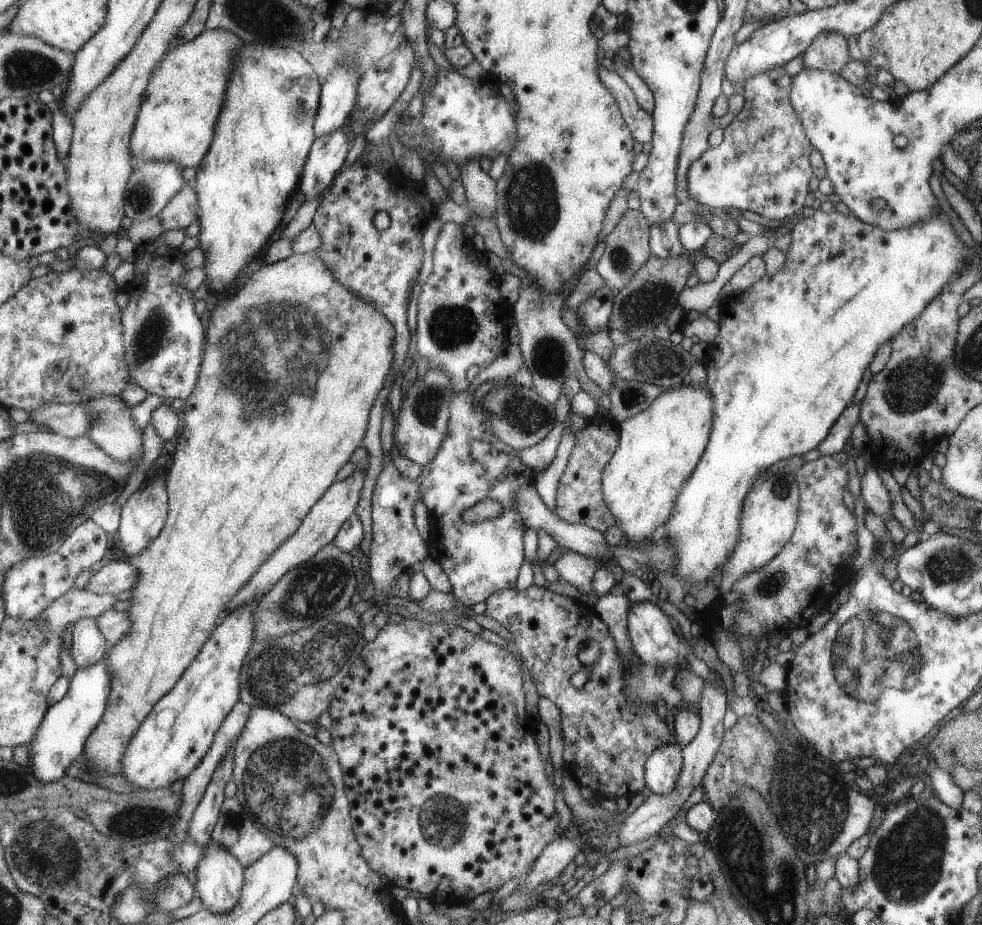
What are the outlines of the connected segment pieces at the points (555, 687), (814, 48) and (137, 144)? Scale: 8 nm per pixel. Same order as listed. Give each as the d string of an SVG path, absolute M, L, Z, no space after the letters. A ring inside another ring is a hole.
M536 584L528 586L525 590L518 591L515 588L510 589L501 589L496 590L493 594L487 596L484 600L485 603L485 616L489 616L493 620L502 624L509 632L512 634L512 639L514 640L511 644L512 649L515 650L517 656L519 655L520 659L523 660L523 666L527 668L527 672L530 674L530 678L536 688L536 692L539 696L548 698L558 709L561 717L561 732L562 732L562 762L565 765L566 771L577 781L581 787L590 788L595 797L601 796L601 798L607 799L617 799L620 796L630 798L635 795L637 792L641 792L645 788L645 762L648 756L656 749L663 746L668 742L669 732L667 732L667 723L665 720L661 722L661 718L655 714L655 708L653 705L647 703L646 705L636 705L631 707L626 700L626 697L622 693L622 676L624 675L623 664L618 655L618 649L614 643L614 637L610 635L610 631L607 628L607 625L599 618L598 613L594 611L592 607L588 607L587 604L583 603L583 600L576 599L575 596L565 596L565 595L556 595L552 591L546 589L545 586L538 587ZM587 638L592 638L595 642L599 643L600 656L589 669L590 673L587 678L587 681L581 688L574 688L569 684L568 680L571 678L572 674L575 674L582 665L578 662L579 655L577 651L578 643L583 642Z
M823 31L814 36L806 50L800 55L802 66L840 74L849 64L847 42L843 33Z
M205 29L190 41L183 41L166 54L150 70L150 78L142 92L142 102L135 117L132 132L132 154L143 161L165 161L178 165L179 168L196 168L202 162L203 155L214 138L214 124L222 110L226 82L232 71L232 60L243 45L235 33L221 29Z

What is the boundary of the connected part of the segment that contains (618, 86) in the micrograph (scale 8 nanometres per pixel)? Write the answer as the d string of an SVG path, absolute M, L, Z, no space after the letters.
M603 67L596 69L600 81L612 92L619 104L627 128L637 142L649 142L652 139L652 116L645 112L635 100L633 91L623 82L616 71L606 70Z

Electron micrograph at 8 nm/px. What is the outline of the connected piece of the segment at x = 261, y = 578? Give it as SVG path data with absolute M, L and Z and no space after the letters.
M355 467L355 470L348 474L344 480L335 481L327 487L325 494L310 508L309 514L302 520L302 524L298 530L290 536L289 540L283 542L283 548L278 548L253 575L250 580L237 592L234 598L226 605L224 616L235 607L249 602L255 597L261 597L274 584L277 579L289 569L296 567L303 561L309 560L320 548L323 548L327 543L331 543L337 530L346 518L353 514L353 509L359 500L359 493L363 488L363 476L365 470Z

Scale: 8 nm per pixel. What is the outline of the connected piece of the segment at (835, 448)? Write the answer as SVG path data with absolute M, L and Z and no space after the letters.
M857 403L848 404L842 410L837 422L830 428L829 434L817 446L817 450L819 450L821 455L831 455L834 452L839 452L846 443L849 443L851 428L859 421L858 416L859 407Z

